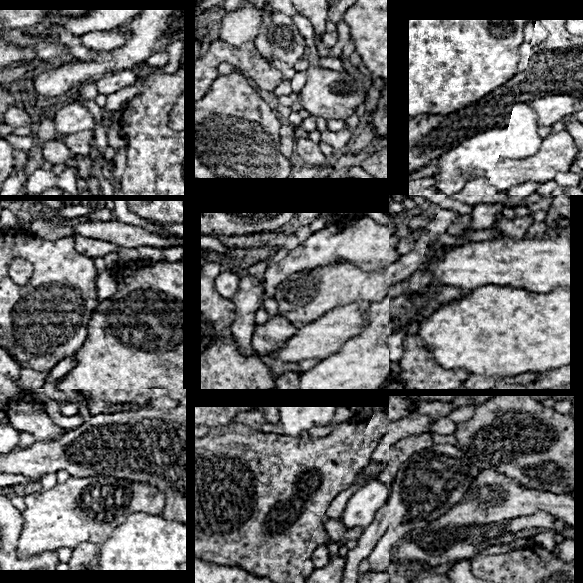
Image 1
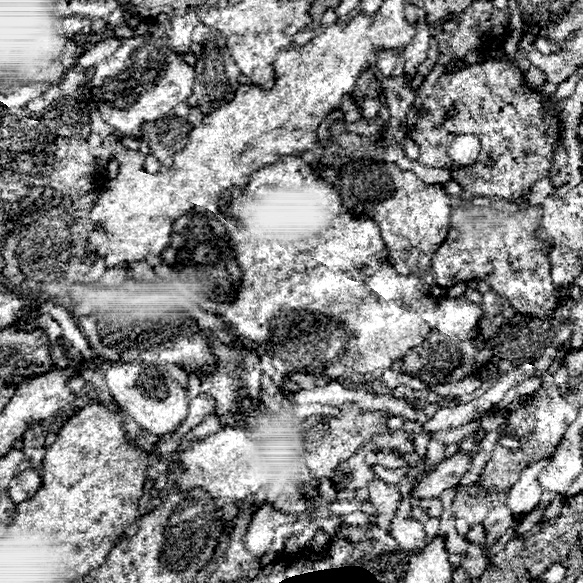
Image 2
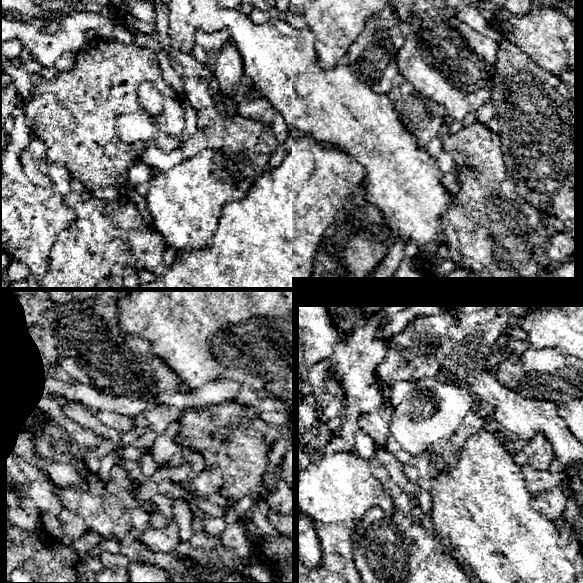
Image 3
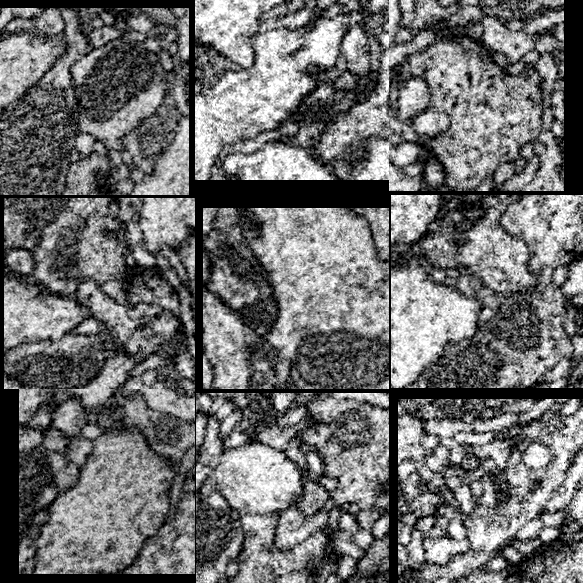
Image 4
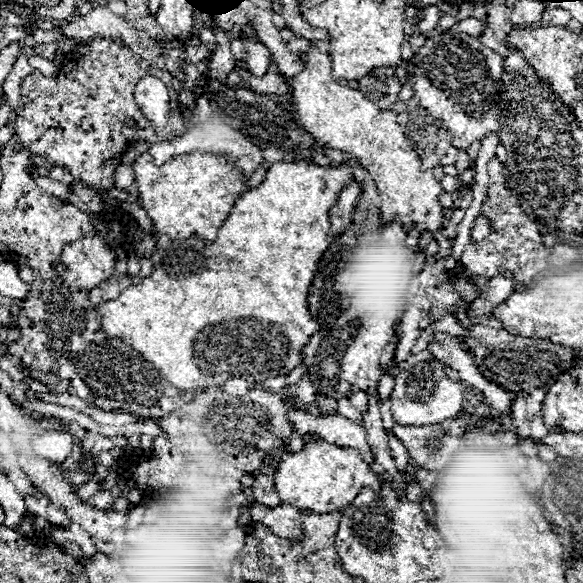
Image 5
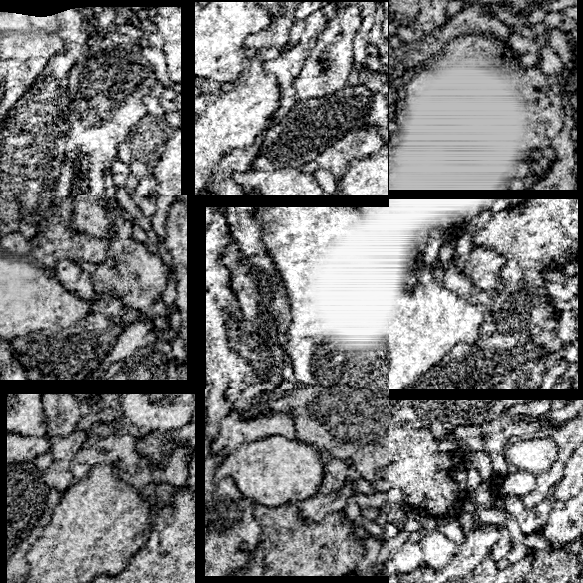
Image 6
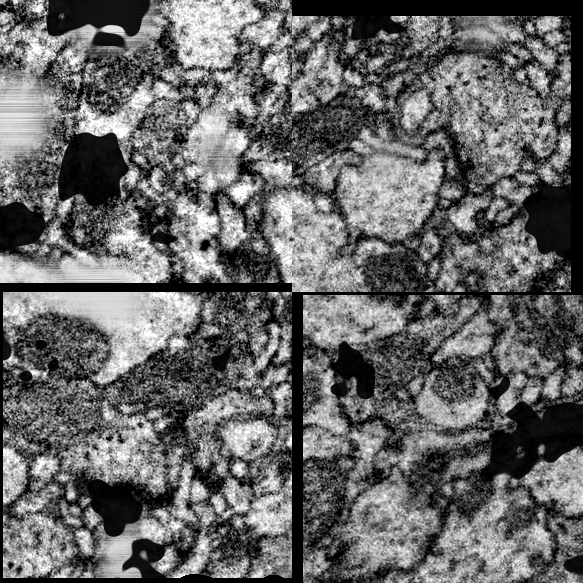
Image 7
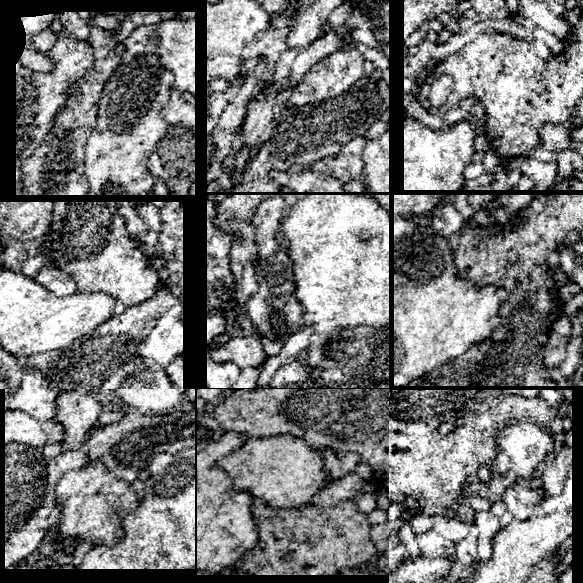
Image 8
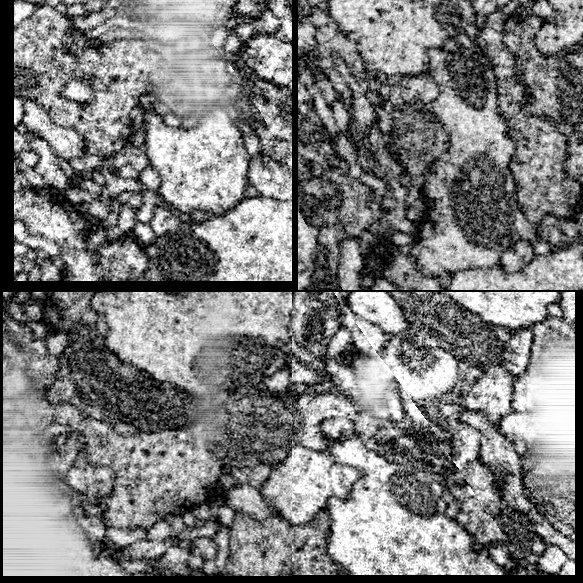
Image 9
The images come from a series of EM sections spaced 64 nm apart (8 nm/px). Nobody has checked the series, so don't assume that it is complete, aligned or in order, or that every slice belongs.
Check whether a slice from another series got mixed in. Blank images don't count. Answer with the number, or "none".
1

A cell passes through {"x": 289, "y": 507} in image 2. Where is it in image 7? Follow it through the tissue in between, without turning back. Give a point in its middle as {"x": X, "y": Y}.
{"x": 43, "y": 467}

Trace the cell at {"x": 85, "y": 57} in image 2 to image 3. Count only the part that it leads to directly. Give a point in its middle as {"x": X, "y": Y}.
{"x": 470, "y": 15}

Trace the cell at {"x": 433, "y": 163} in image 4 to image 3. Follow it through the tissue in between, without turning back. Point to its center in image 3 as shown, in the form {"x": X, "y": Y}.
{"x": 138, "y": 174}

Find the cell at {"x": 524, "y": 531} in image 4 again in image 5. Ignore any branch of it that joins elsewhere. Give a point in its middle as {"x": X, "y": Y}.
{"x": 56, "y": 515}

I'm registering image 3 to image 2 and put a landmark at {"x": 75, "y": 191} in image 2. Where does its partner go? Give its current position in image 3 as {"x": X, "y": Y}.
{"x": 483, "y": 183}

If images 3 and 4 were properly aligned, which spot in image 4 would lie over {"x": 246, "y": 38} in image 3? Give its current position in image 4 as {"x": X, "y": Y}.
{"x": 337, "y": 29}

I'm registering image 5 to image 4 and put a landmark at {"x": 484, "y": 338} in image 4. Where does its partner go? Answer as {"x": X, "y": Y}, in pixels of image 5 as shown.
{"x": 100, "y": 339}

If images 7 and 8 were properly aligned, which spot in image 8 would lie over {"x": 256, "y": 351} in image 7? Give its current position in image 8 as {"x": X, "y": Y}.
{"x": 550, "y": 354}

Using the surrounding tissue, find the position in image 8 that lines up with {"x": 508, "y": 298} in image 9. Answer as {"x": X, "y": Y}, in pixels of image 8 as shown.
{"x": 45, "y": 326}

